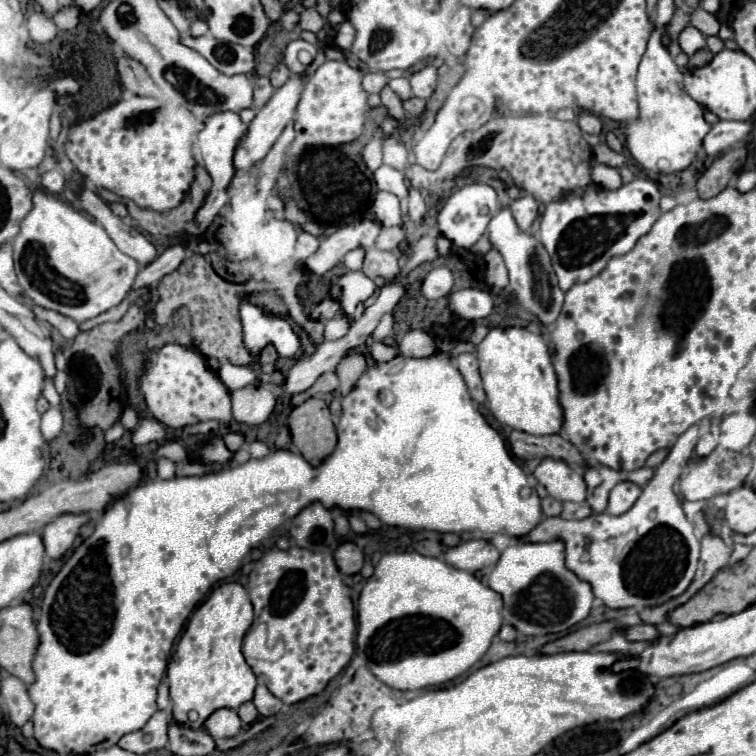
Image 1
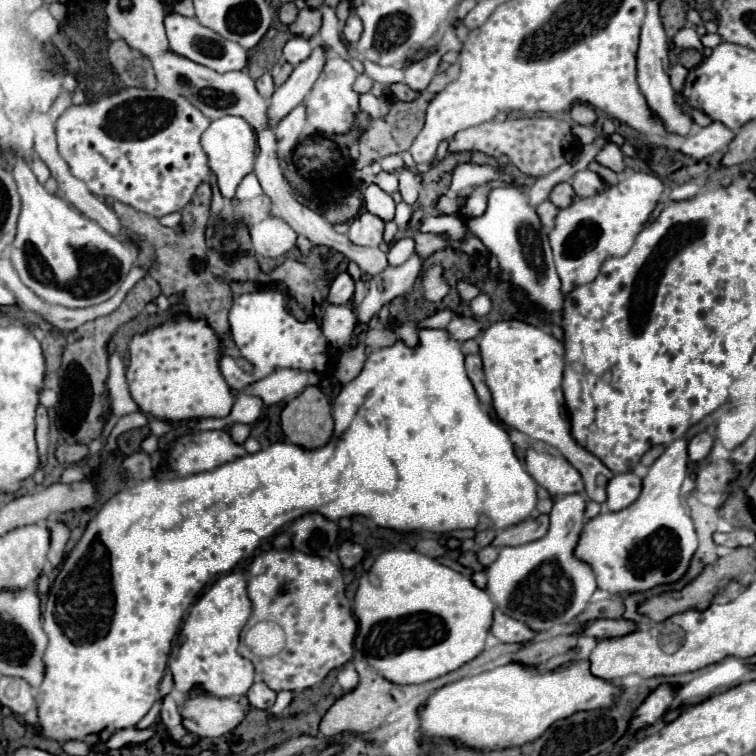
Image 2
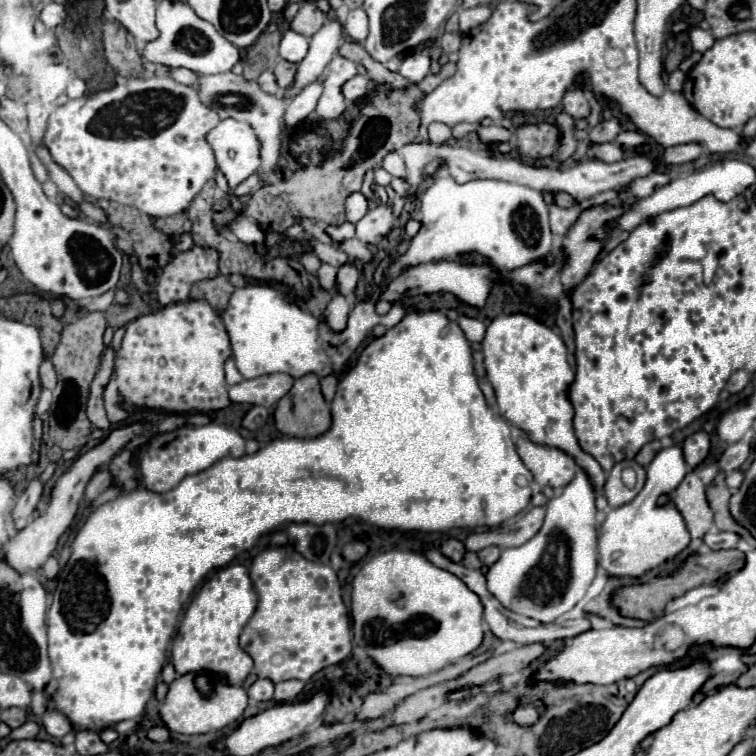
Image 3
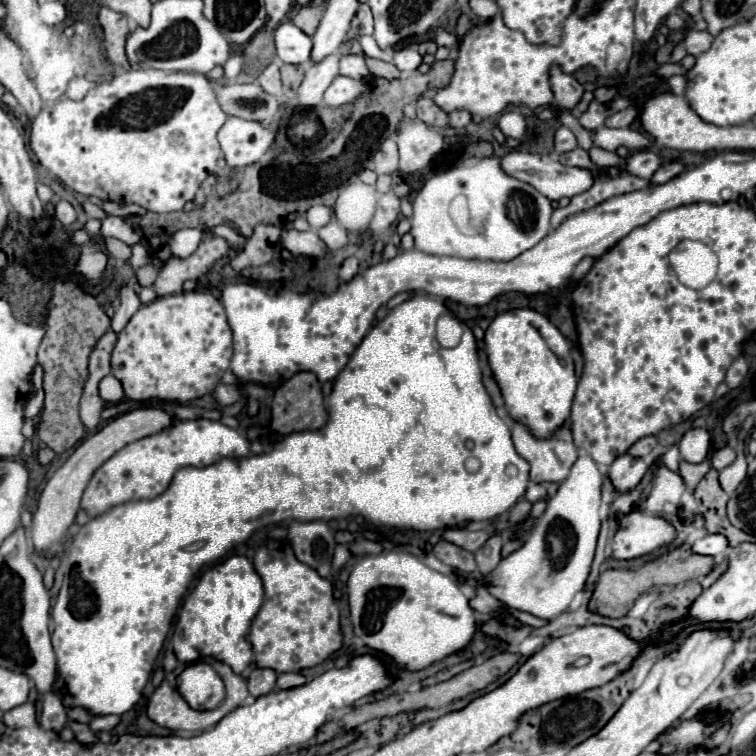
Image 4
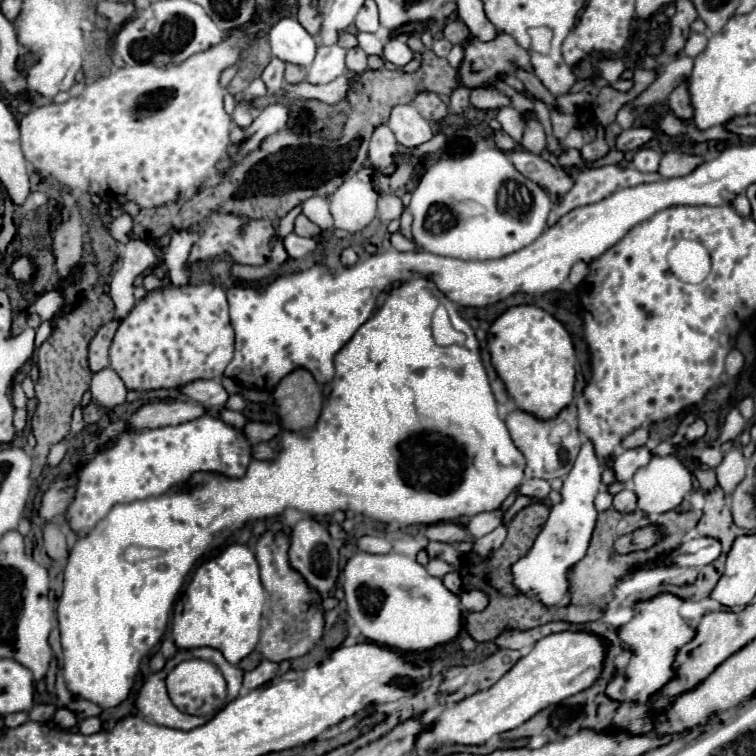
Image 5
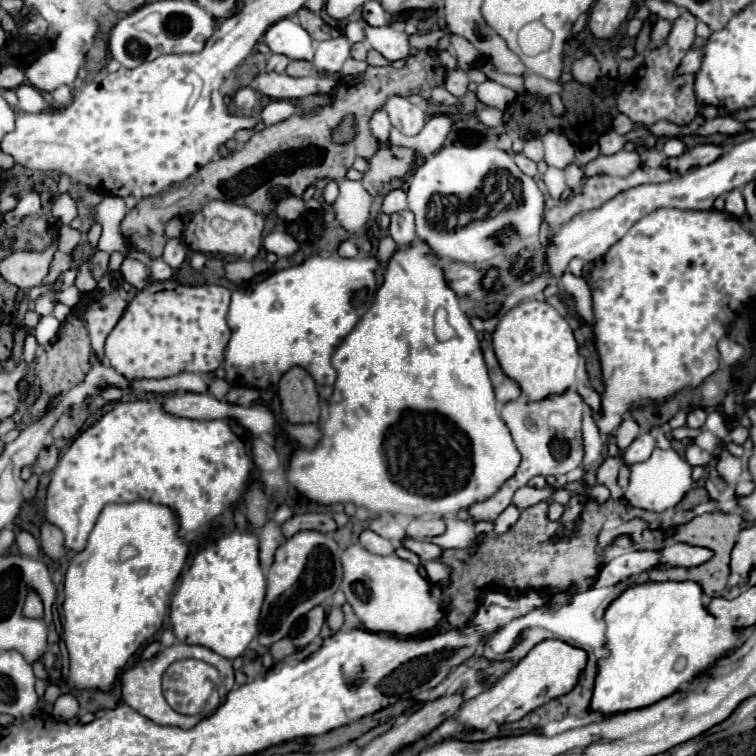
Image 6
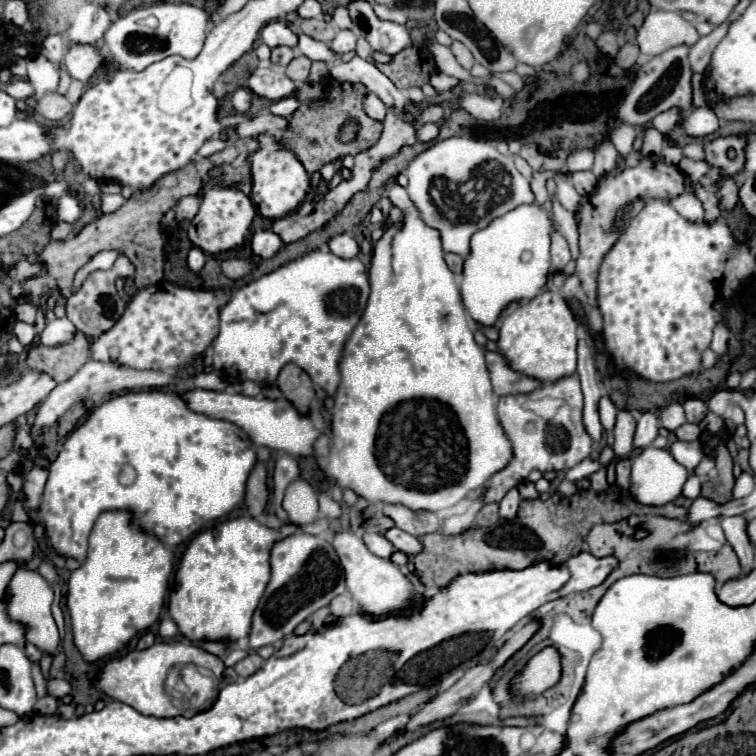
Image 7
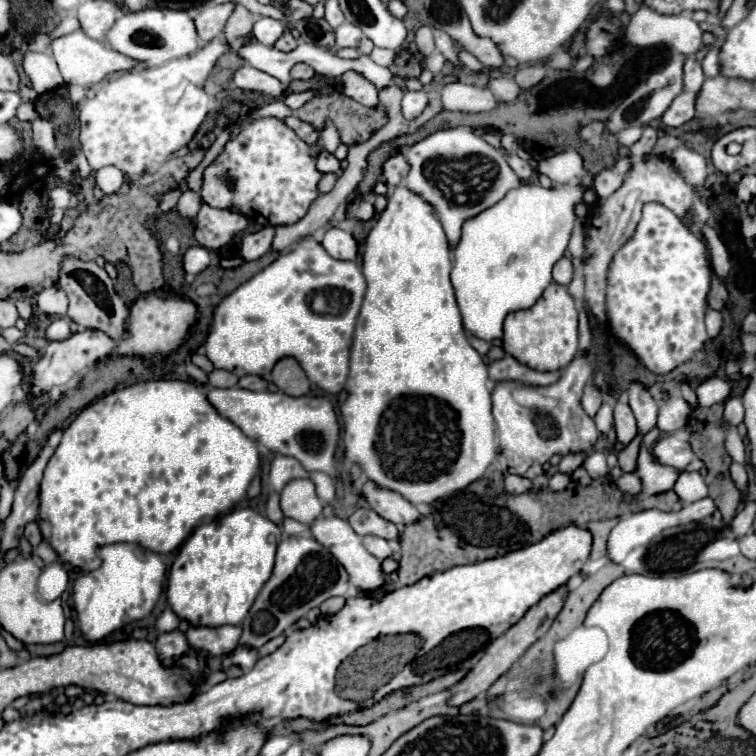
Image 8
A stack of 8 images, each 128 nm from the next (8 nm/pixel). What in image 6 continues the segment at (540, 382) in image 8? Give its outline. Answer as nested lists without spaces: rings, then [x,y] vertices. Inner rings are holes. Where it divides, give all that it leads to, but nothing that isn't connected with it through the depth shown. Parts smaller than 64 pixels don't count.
[[[486,348],[484,350],[484,360],[486,360],[486,366],[488,366],[488,372],[490,372],[490,380],[494,384],[494,392],[496,392],[496,400],[500,404],[506,404],[506,402],[512,402],[516,398],[520,398],[520,388],[514,380],[510,380],[508,376],[504,376],[504,372],[500,370],[500,364],[494,356],[494,350],[492,348]]]

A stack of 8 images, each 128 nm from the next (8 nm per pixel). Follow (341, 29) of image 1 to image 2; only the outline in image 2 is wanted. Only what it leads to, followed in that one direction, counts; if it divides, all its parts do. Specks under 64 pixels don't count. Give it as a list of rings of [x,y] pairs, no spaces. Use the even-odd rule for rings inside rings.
[[[352,14],[348,16],[348,20],[342,26],[342,36],[344,36],[344,40],[348,44],[356,44],[360,40],[360,36],[362,36],[362,24],[360,24],[360,20],[356,20],[356,16],[352,16]]]

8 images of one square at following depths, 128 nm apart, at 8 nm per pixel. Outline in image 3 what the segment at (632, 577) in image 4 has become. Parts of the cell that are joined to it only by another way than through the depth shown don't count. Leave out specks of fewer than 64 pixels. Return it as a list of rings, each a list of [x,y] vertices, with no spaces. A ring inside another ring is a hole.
[[[718,550],[718,552],[708,552],[708,554],[692,554],[686,564],[674,574],[674,576],[666,576],[666,578],[654,578],[650,584],[638,584],[638,586],[626,586],[614,592],[614,606],[620,610],[622,616],[628,618],[640,618],[646,622],[654,622],[656,618],[660,618],[666,610],[666,604],[670,600],[676,600],[680,596],[684,596],[688,590],[702,586],[702,584],[714,584],[720,578],[738,572],[744,568],[744,552],[740,550]]]

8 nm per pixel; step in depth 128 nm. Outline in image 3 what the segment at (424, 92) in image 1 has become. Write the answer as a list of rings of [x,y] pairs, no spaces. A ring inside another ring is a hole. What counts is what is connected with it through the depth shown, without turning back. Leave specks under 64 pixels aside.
[[[424,48],[424,50],[418,50],[418,52],[412,52],[408,54],[404,60],[402,60],[402,66],[400,66],[400,74],[404,78],[408,78],[410,82],[420,82],[424,80],[424,76],[430,72],[430,50]]]

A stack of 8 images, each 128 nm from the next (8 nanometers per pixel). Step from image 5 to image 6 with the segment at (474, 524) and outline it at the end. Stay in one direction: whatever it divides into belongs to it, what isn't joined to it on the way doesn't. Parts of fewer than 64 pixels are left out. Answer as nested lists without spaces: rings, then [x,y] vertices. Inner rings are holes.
[[[566,390],[560,396],[550,396],[542,402],[530,402],[530,400],[514,400],[504,404],[502,408],[502,418],[514,438],[516,448],[522,454],[522,462],[520,468],[516,472],[516,476],[508,482],[504,482],[504,486],[500,488],[500,492],[480,504],[474,504],[472,508],[468,508],[468,522],[476,524],[476,522],[494,522],[512,502],[512,496],[518,488],[526,486],[526,482],[534,476],[558,476],[558,474],[568,474],[570,470],[578,468],[584,456],[584,444],[582,444],[582,432],[580,432],[580,422],[582,422],[582,408],[584,402],[578,396],[576,390]],[[552,414],[560,416],[556,418],[562,420],[564,424],[556,426],[552,420]]]

